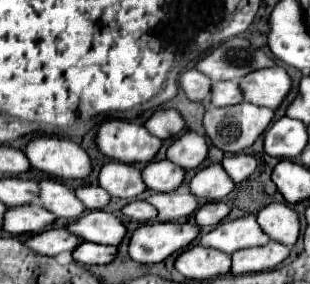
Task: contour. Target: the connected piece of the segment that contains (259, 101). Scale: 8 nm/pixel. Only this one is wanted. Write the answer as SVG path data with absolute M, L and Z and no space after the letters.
M268 67L268 69L258 69L240 79L240 89L242 97L246 103L252 105L262 105L276 109L282 99L288 95L292 83L284 67Z

